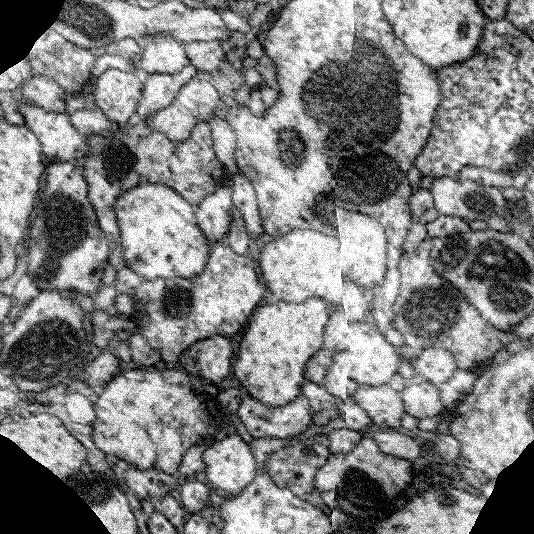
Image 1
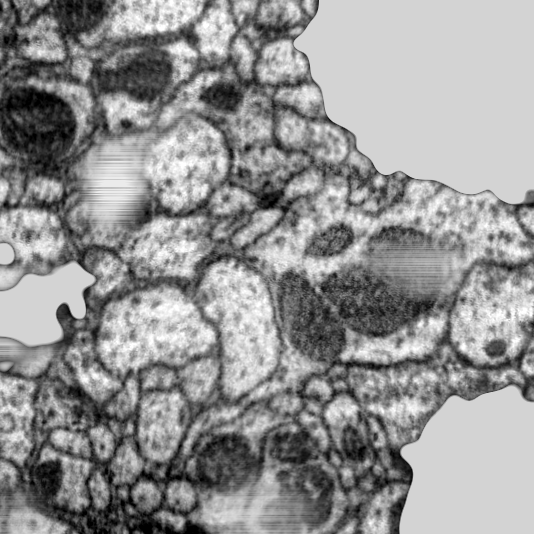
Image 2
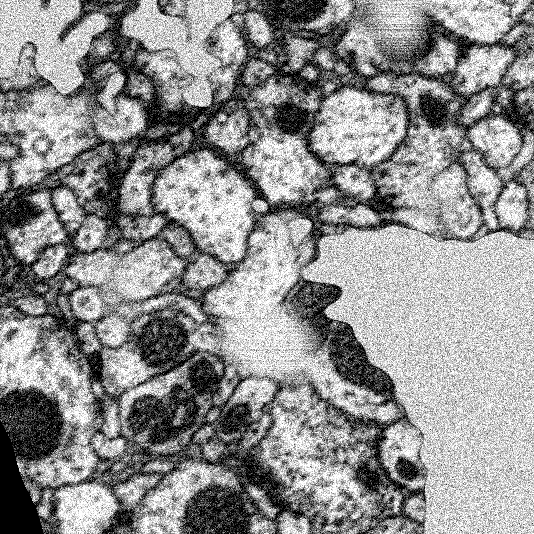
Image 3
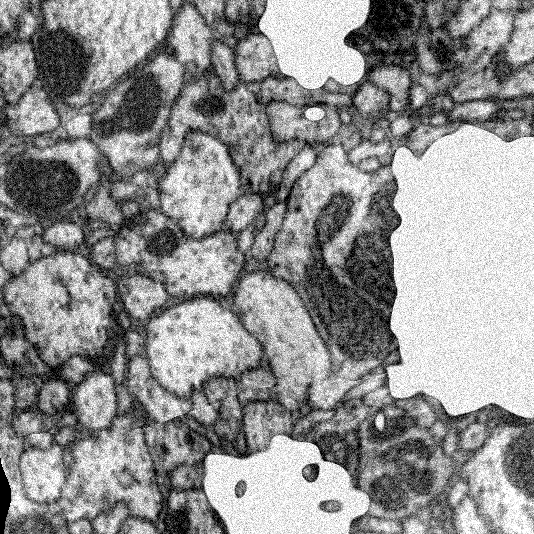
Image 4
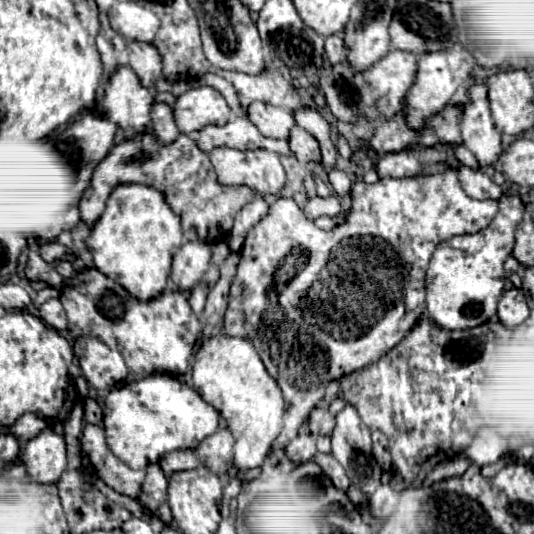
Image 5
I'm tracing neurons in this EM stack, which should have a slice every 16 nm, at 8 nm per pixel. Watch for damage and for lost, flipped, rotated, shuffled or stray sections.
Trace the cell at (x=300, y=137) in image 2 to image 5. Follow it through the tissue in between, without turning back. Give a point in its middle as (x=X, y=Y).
(x=263, y=173)

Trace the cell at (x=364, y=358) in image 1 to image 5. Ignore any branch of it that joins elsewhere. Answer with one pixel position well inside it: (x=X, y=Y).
(x=195, y=497)

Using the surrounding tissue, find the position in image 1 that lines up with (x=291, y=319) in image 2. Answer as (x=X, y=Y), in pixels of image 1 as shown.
(x=354, y=194)

